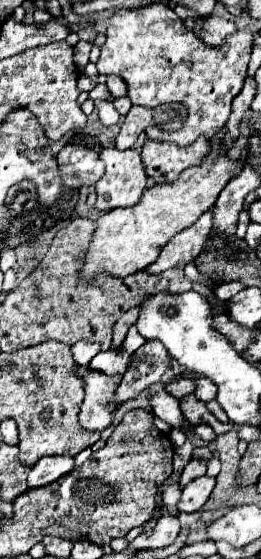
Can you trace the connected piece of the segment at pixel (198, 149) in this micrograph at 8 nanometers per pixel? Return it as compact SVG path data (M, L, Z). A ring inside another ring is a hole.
M200 137L188 147L146 141L142 147L142 163L146 175L154 183L172 183L184 169L200 165L200 161L204 161L208 153L210 153L210 141L206 137Z

